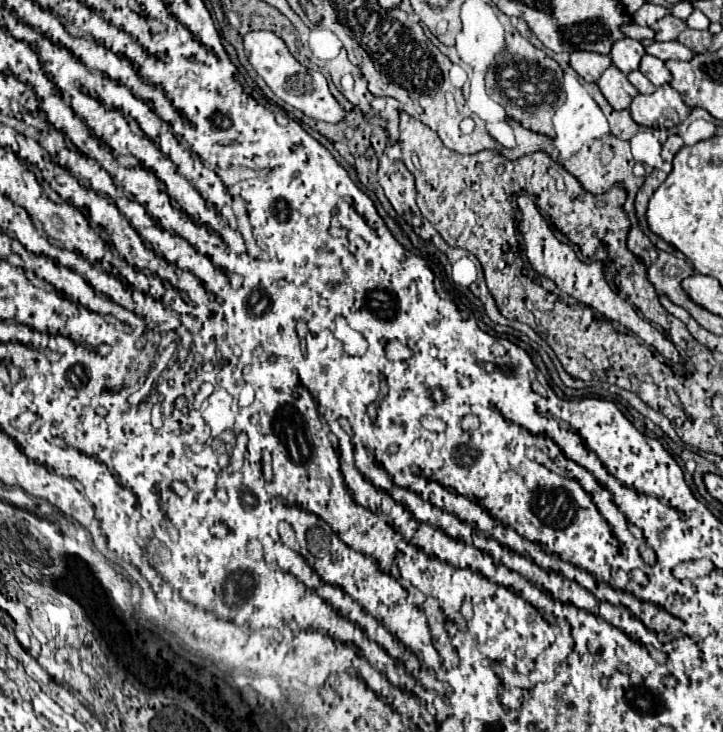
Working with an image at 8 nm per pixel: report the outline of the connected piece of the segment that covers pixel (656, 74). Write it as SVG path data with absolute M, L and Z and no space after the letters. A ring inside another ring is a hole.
M644 55L644 57L642 57L640 71L642 71L656 87L672 81L672 73L670 73L670 71L666 69L666 65L664 65L658 57L654 57L654 55Z

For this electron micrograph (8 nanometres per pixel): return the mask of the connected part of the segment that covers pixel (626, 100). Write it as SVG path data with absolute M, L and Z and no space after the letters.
M614 65L604 71L604 75L598 81L598 87L606 97L606 101L612 105L612 109L628 109L632 99L638 95L636 87Z

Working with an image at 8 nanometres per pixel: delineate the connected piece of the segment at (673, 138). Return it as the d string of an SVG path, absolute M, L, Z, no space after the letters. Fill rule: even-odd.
M670 135L670 137L662 143L662 159L668 161L668 163L672 163L674 155L678 153L678 149L680 149L682 145L684 145L684 141L682 141L680 135Z

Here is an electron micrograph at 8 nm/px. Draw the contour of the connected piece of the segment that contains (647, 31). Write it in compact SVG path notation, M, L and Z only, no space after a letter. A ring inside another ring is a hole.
M630 23L630 25L624 25L622 31L632 37L632 39L638 39L638 41L644 41L644 39L654 39L656 31L650 29L650 27L640 27L638 23Z

